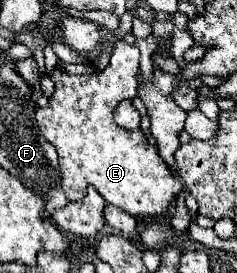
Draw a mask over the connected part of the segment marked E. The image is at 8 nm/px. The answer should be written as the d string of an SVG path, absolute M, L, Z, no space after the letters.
M117 42L111 54L109 66L97 76L69 76L59 70L53 72L55 92L49 100L47 108L37 110L37 124L45 138L59 152L59 168L63 172L63 190L69 202L77 202L85 196L87 186L95 186L95 190L119 210L131 216L163 216L167 206L173 202L175 194L181 192L183 184L169 172L167 164L157 156L157 148L141 134L141 130L125 130L113 122L113 110L121 100L129 100L137 96L137 76L139 76L139 48L135 44Z

